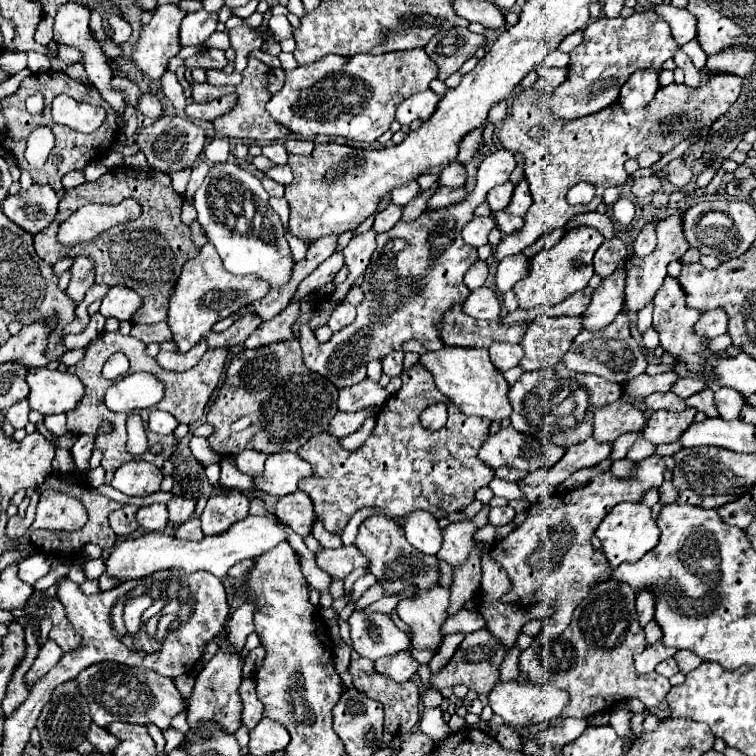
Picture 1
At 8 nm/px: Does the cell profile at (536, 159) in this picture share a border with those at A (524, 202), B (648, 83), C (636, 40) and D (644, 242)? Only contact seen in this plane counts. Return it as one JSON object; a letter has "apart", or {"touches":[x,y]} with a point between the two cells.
{"A":{"touches":[531,196]},"B":{"touches":[652,98]},"C":{"touches":[565,119]},"D":"apart"}

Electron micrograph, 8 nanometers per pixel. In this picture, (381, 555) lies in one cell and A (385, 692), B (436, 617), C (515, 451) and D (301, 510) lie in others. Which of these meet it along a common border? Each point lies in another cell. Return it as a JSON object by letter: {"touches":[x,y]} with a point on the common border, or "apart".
{"A":"apart","B":{"touches":[427,588]},"C":"apart","D":"apart"}

